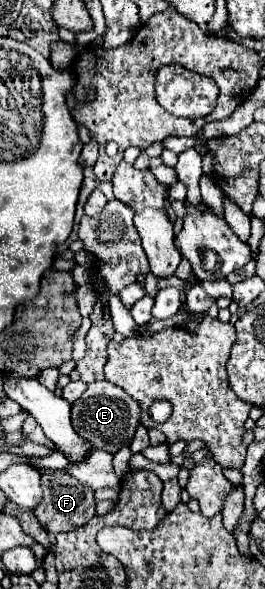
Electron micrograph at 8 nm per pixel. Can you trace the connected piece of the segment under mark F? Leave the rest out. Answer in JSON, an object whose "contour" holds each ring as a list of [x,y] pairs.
{"contour":[[[45,470],[41,476],[41,482],[43,482],[45,496],[43,496],[43,502],[35,510],[35,516],[51,536],[55,536],[59,532],[75,530],[75,528],[87,524],[95,516],[93,490],[79,484],[75,478],[71,478],[63,470]]]}

